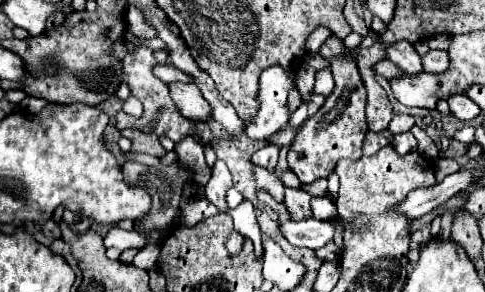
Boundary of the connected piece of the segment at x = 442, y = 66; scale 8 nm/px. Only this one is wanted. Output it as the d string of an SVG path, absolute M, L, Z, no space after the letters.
M430 50L422 57L423 71L435 74L447 70L447 51Z

